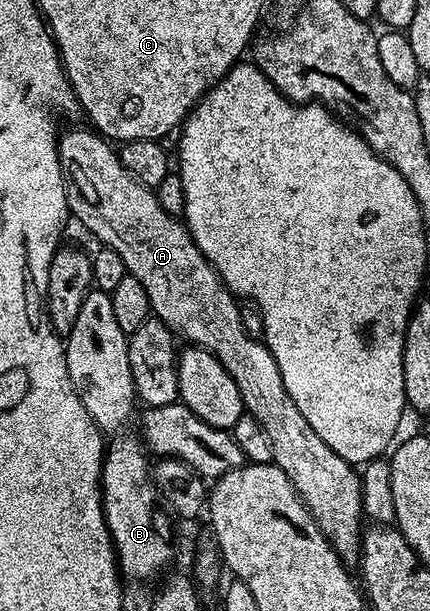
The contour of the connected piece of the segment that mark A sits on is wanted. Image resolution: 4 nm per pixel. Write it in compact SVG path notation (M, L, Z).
M94 130L67 131L58 136L59 163L63 167L63 177L67 185L67 205L72 216L79 218L79 223L87 231L92 231L102 246L112 247L121 253L121 261L125 261L129 274L137 277L141 285L145 285L145 293L149 293L149 305L154 318L159 319L166 327L170 327L176 336L187 338L186 342L205 348L233 377L237 389L243 398L243 410L251 415L269 433L269 442L273 444L274 464L280 467L289 477L293 489L299 499L309 509L313 521L321 529L321 533L329 541L339 558L348 565L359 562L361 546L361 528L365 523L363 502L361 501L360 472L345 457L337 457L317 433L301 417L301 409L293 405L293 397L285 389L285 381L281 381L281 369L277 369L277 361L273 361L273 353L269 353L266 343L246 332L242 324L242 313L236 296L221 281L213 265L203 256L201 249L193 241L187 231L186 222L176 216L165 213L161 209L158 194L144 183L138 183L121 165L118 150L104 136Z

